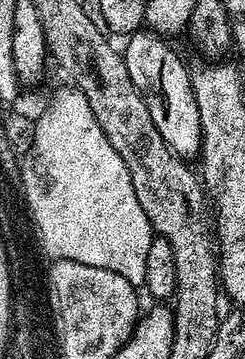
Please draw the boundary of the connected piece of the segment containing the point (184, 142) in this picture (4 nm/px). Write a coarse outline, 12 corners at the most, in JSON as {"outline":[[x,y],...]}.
{"outline":[[160,35],[123,54],[161,140],[184,160],[203,148],[191,74]]}

